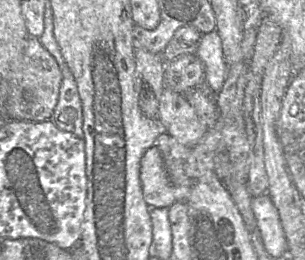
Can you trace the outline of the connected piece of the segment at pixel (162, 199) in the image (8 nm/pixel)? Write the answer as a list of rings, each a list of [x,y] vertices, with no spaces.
[[[156,146],[149,148],[140,161],[140,181],[143,198],[151,208],[169,208],[175,194],[162,156]]]

